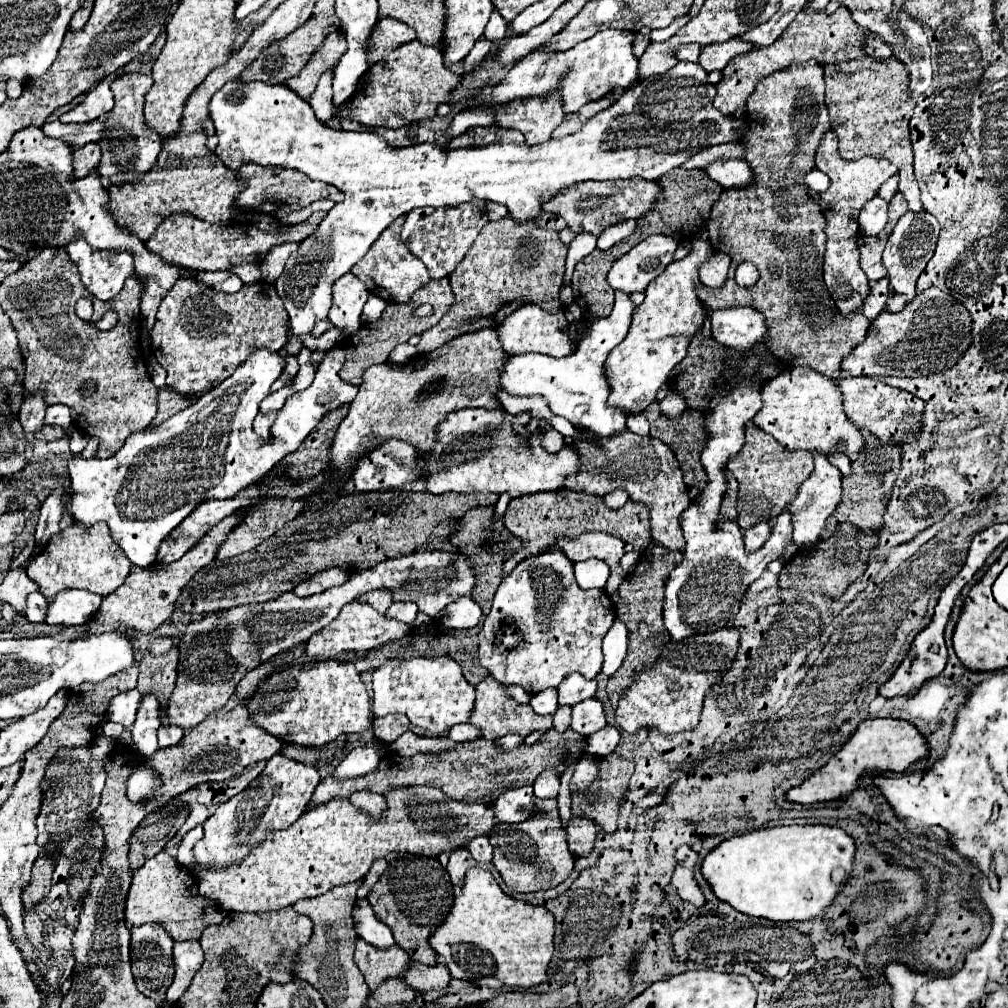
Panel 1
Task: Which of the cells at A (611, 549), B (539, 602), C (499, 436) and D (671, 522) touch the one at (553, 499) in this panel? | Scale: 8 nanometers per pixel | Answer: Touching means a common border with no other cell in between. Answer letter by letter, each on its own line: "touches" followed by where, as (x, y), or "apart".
A: touches (587, 531)
B: touches (522, 560)
C: touches (537, 492)
D: touches (649, 515)

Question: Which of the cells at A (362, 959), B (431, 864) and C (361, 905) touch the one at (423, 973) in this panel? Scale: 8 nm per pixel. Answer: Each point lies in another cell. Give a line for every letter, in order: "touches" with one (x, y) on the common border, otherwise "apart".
A: touches (406, 968)
B: touches (423, 963)
C: apart

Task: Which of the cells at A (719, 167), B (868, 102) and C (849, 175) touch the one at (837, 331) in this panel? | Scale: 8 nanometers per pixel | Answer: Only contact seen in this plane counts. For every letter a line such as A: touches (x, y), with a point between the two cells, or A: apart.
A: touches (752, 176)
B: touches (789, 65)
C: touches (823, 261)

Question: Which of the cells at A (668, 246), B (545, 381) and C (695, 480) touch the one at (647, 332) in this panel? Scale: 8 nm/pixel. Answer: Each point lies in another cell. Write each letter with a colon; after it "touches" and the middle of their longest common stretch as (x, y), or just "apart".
A: touches (659, 275)
B: touches (604, 370)
C: touches (648, 406)

